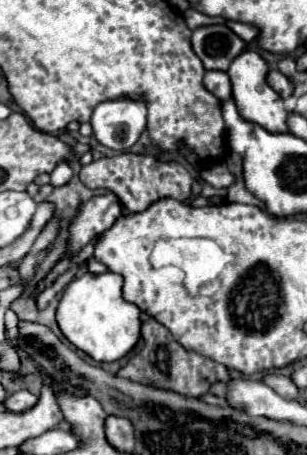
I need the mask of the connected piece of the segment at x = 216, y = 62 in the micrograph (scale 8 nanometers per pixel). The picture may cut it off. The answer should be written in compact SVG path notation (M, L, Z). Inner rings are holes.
M226 24L222 26L202 26L196 28L192 32L192 48L196 52L196 56L202 60L206 70L228 70L230 62L244 50L246 42L240 40L240 36L236 36Z

